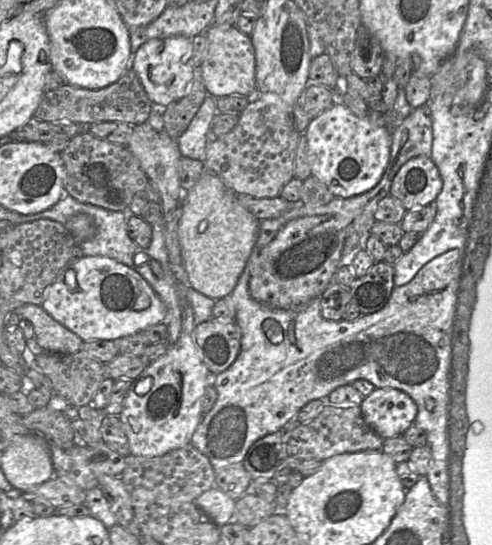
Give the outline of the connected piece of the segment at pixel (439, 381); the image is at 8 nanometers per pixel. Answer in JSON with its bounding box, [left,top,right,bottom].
[191,105,463,506]

